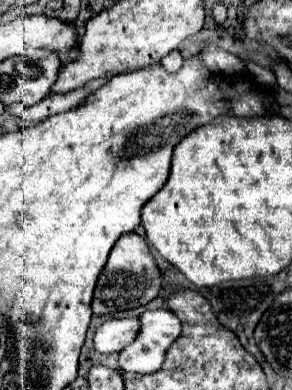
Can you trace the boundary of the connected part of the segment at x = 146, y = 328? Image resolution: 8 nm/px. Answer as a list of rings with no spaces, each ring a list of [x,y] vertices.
[[[164,308],[144,312],[140,316],[140,324],[142,324],[142,328],[140,328],[138,338],[120,352],[120,370],[138,372],[138,374],[152,374],[162,366],[164,350],[168,350],[168,346],[178,338],[178,334],[182,332],[182,324],[176,318],[176,314],[172,314],[170,310],[164,310]]]

